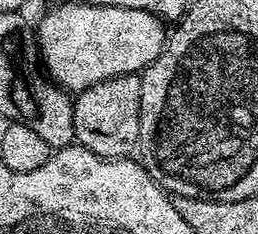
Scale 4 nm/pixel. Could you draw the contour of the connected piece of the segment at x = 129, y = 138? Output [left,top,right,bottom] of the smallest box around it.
[72,74,141,158]

